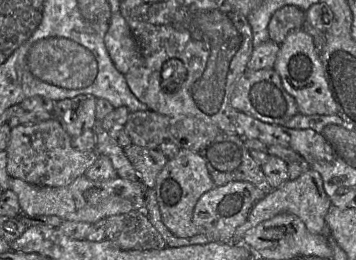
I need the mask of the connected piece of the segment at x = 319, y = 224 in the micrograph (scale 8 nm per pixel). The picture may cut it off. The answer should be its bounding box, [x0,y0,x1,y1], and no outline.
[233,169,332,243]

